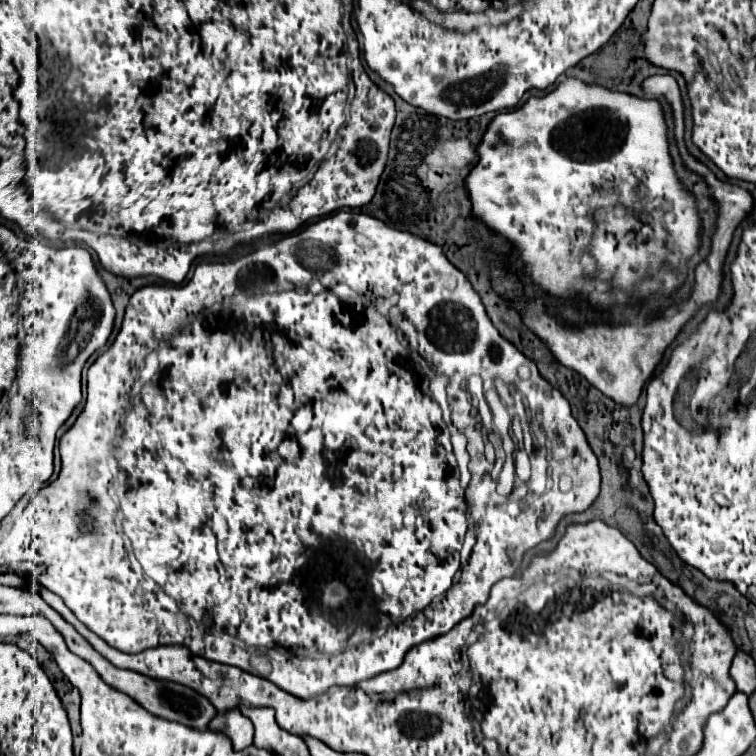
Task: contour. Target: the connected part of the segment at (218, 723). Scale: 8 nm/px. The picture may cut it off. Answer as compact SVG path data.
M237 708L229 710L227 714L217 714L213 728L221 730L231 740L235 750L245 750L253 744L253 724Z

